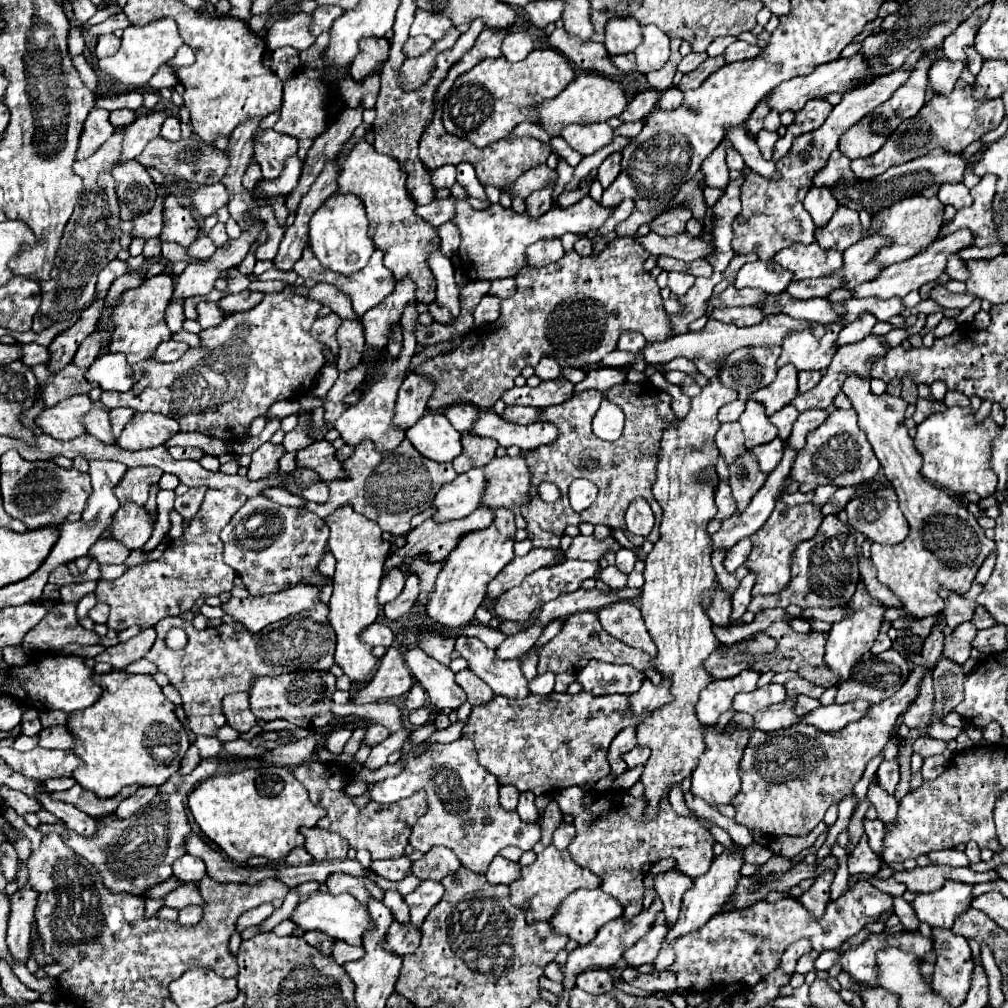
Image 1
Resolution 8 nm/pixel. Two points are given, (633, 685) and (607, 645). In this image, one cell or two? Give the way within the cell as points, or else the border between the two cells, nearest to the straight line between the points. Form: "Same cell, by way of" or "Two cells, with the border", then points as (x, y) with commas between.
Two cells, with the border (575, 676), (593, 660), (621, 666), (631, 665), (635, 670), (639, 670), (640, 673), (645, 672)

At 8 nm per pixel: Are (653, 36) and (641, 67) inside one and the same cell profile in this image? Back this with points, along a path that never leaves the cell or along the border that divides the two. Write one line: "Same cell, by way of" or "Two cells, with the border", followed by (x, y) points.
Same cell, by way of (646, 52)

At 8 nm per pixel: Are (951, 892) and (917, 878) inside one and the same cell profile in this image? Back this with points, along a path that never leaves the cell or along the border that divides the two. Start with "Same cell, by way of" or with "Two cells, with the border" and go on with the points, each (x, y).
Two cells, with the border (918, 894), (931, 893), (937, 891), (945, 885), (945, 882), (948, 881), (957, 881), (960, 883), (965, 883), (973, 886)

